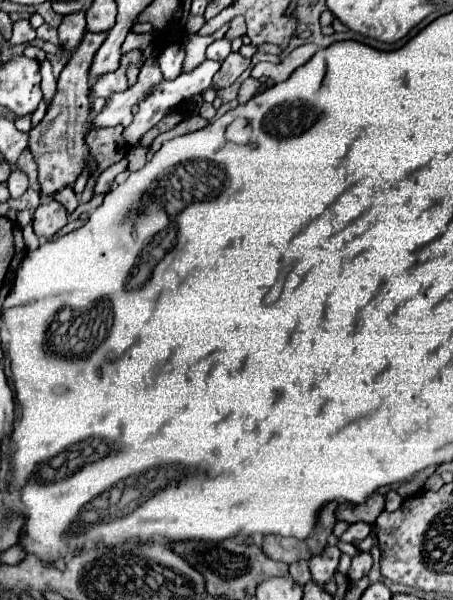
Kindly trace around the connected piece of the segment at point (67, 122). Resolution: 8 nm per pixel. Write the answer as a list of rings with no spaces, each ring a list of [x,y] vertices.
[[[86,32],[80,48],[72,54],[68,64],[64,66],[60,78],[58,78],[58,90],[48,104],[46,116],[38,126],[32,126],[30,134],[30,146],[36,164],[38,164],[38,182],[42,194],[54,194],[58,188],[64,188],[66,184],[74,184],[78,172],[82,170],[84,162],[90,164],[90,170],[94,170],[94,162],[88,154],[88,146],[84,142],[88,130],[92,128],[92,108],[90,108],[90,66],[94,60],[96,50],[104,42],[107,33]]]

